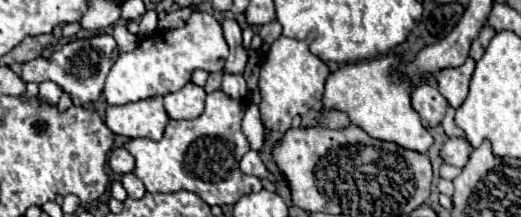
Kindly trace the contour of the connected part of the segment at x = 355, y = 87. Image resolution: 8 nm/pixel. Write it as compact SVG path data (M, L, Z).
M382 54L378 58L362 60L356 64L344 64L332 72L324 84L322 110L340 110L346 112L350 122L376 140L396 142L408 150L426 152L432 144L432 136L422 126L418 112L410 104L412 82L410 76L404 76L396 70L402 62L402 54Z

